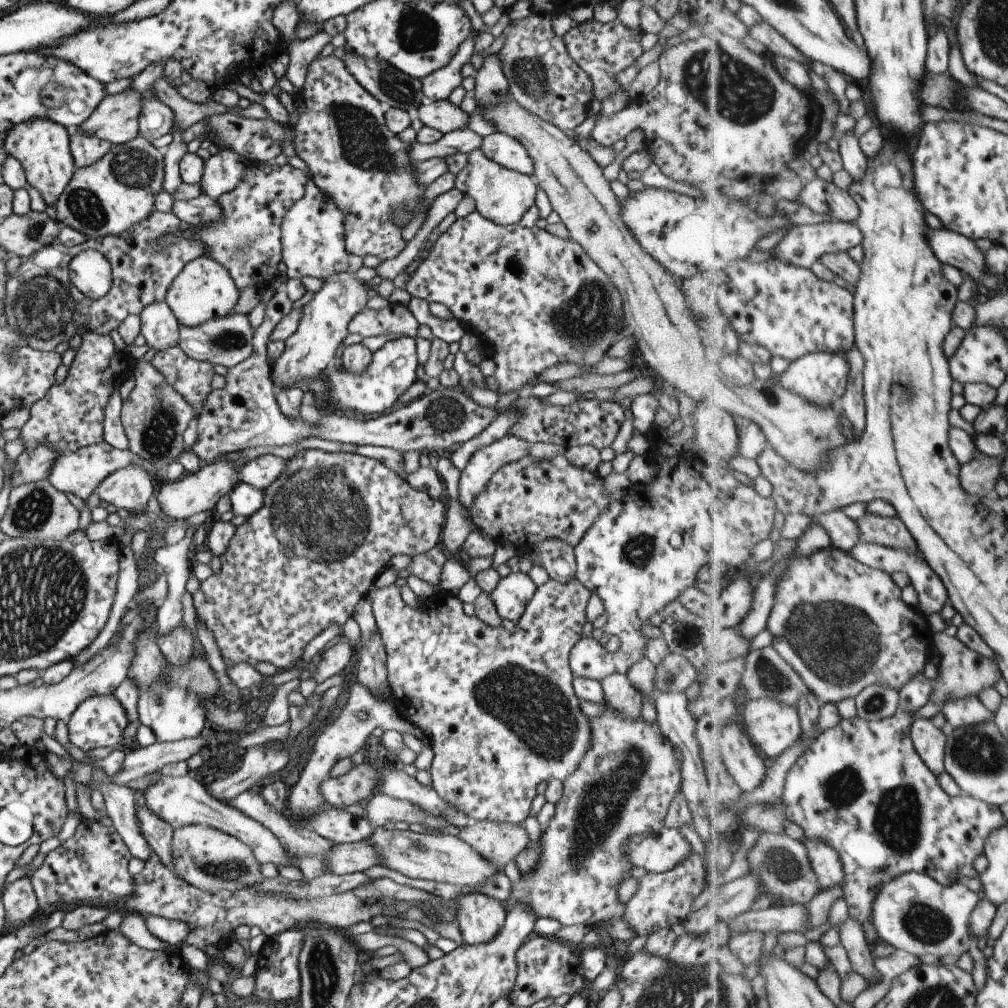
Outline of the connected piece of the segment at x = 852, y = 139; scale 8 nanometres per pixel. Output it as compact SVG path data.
M853 130L842 134L841 156L845 165L845 170L853 177L853 181L862 181L870 169L870 158L864 153L861 146L862 138L858 138Z

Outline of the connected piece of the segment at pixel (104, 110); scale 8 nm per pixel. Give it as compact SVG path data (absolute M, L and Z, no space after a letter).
M135 91L106 95L93 114L78 127L79 132L111 145L120 145L137 136L140 112L141 97Z

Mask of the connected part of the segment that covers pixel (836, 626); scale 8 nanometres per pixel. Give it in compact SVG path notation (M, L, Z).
M835 546L820 550L810 557L792 557L787 564L787 569L777 582L777 598L768 630L774 637L775 648L803 677L807 686L820 698L822 704L836 703L850 699L850 697L857 698L866 688L874 685L888 686L901 692L907 683L910 683L917 675L921 675L924 672L926 664L930 662L932 654L936 650L936 645L933 644L933 632L922 609L908 606L902 600L902 588L894 582L894 578L888 572L871 568L869 565L858 561L852 553L838 549Z

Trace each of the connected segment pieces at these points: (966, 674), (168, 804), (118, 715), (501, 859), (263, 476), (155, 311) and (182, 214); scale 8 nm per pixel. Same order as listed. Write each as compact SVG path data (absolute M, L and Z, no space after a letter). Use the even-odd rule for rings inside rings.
M943 631L938 634L937 642L937 648L941 651L943 660L939 666L940 671L936 680L935 692L931 697L931 702L913 717L915 719L914 722L919 719L934 718L936 714L943 712L945 703L950 699L979 696L984 689L995 687L1000 678L1005 678L997 661L988 659L972 650L958 636L948 636Z
M193 774L184 777L162 775L158 782L150 785L140 799L149 810L156 813L161 820L167 821L173 829L192 823L216 828L244 842L262 865L272 863L276 867L286 867L289 864L289 856L285 853L285 847L280 844L280 840L272 832L268 831L268 828L246 817L246 814L240 813L226 802L217 800L207 791L205 784L200 784L198 780L195 780Z
M113 694L92 695L76 708L67 723L70 743L82 751L119 748L129 723L124 708Z
M472 821L457 835L459 840L474 848L483 860L500 869L514 861L527 848L529 837L524 824Z
M272 454L258 456L239 470L240 482L256 489L265 490L278 479L278 476L282 475L287 462Z
M165 301L146 306L139 318L149 349L162 351L178 345L180 325Z
M204 193L191 200L174 200L172 213L179 221L188 227L206 227L212 222L219 222L223 216L221 207L216 199L208 197Z

